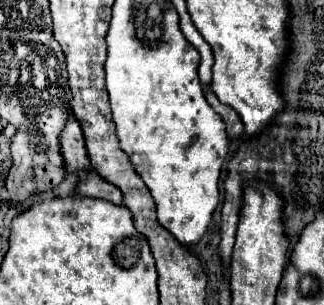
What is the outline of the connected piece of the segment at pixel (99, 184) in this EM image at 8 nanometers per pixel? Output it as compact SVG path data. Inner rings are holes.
M89 172L85 182L79 182L77 192L81 196L91 196L91 198L101 198L101 200L109 200L113 204L123 204L123 194L119 192L119 188L115 188L111 182L103 180L97 172Z

